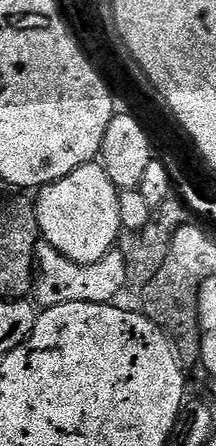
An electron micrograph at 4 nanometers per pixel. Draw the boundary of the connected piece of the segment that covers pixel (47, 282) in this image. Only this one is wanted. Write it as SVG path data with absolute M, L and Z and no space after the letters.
M43 242L36 245L36 278L32 286L32 296L37 309L62 306L66 302L111 304L120 291L125 291L126 282L126 262L118 250L108 252L93 264L79 264L58 254L54 246Z

